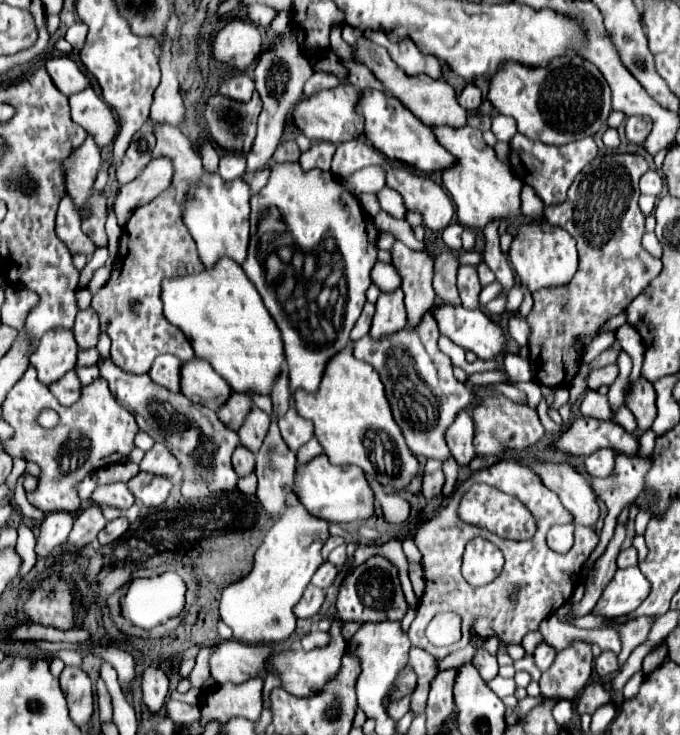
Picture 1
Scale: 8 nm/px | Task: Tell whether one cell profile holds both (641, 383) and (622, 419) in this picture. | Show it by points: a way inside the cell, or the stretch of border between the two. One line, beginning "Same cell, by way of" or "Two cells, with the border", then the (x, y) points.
Two cells, with the border (624, 405), (635, 416), (639, 432)

